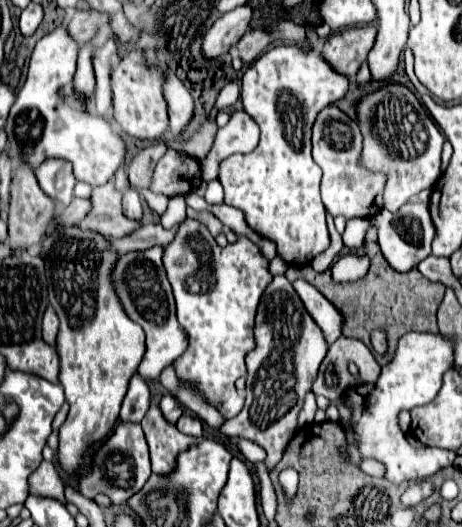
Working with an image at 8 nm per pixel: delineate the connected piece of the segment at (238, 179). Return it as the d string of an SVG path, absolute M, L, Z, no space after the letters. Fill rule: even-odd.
M276 46L256 58L242 76L242 94L240 100L244 110L258 122L262 134L260 144L250 154L234 154L220 162L218 180L224 186L224 202L232 208L244 212L244 218L252 230L260 236L272 240L276 244L278 256L294 266L294 264L310 264L314 256L324 252L330 244L324 204L320 200L320 178L322 170L312 160L310 136L316 114L340 100L348 90L348 78L334 72L314 48L304 54L298 46Z

